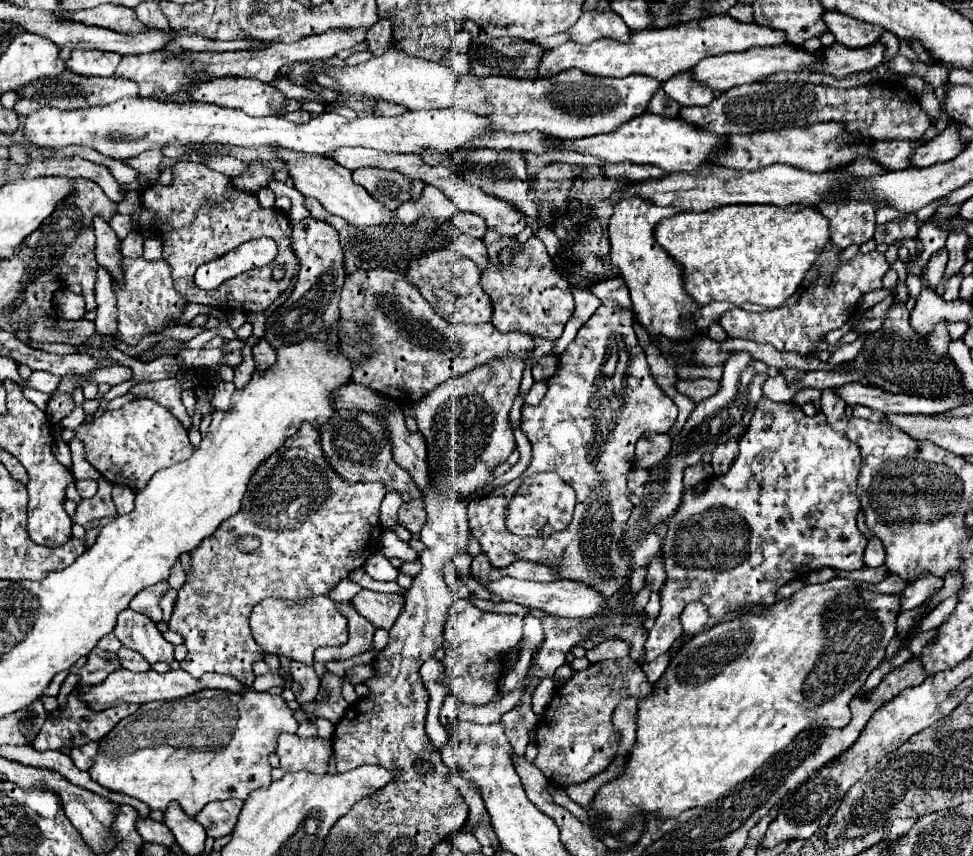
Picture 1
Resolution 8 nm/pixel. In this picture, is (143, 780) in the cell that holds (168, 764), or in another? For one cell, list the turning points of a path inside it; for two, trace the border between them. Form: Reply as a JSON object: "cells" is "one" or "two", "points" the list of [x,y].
{"cells":"one","points":[[157,772]]}

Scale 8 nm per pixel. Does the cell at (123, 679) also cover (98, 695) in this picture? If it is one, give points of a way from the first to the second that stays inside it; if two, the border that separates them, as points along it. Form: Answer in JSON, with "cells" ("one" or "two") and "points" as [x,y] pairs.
{"cells":"one","points":[[110,688]]}

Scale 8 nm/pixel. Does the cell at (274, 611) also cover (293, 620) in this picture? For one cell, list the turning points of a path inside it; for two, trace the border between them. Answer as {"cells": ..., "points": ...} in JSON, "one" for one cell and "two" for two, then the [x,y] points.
{"cells":"one","points":[[285,613]]}

